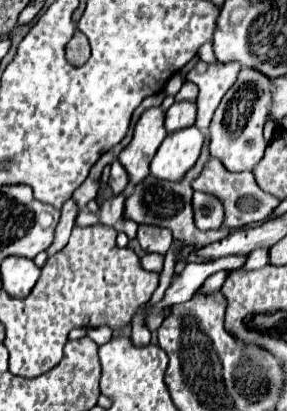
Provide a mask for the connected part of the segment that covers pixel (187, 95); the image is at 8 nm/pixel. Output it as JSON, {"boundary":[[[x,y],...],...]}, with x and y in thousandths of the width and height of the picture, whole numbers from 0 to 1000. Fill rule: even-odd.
{"boundary":[[[648,197],[606,241],[613,241],[613,251],[634,251],[634,246],[683,251],[683,241],[690,241],[690,207],[676,207],[676,202]]]}

